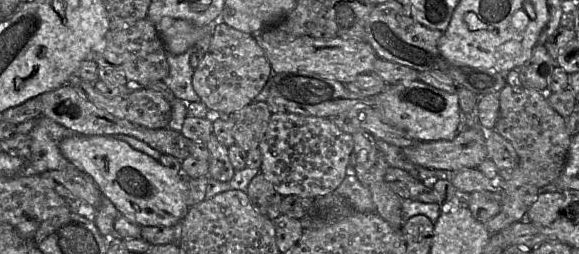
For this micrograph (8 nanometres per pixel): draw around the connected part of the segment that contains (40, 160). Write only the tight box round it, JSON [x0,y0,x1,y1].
[23,116,78,176]

